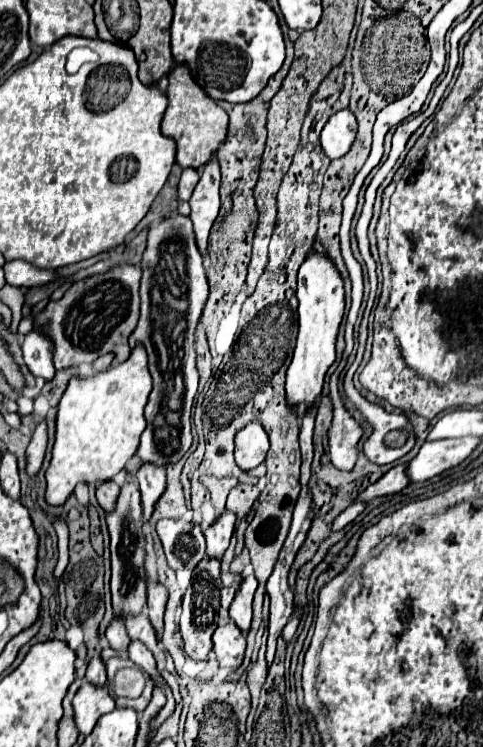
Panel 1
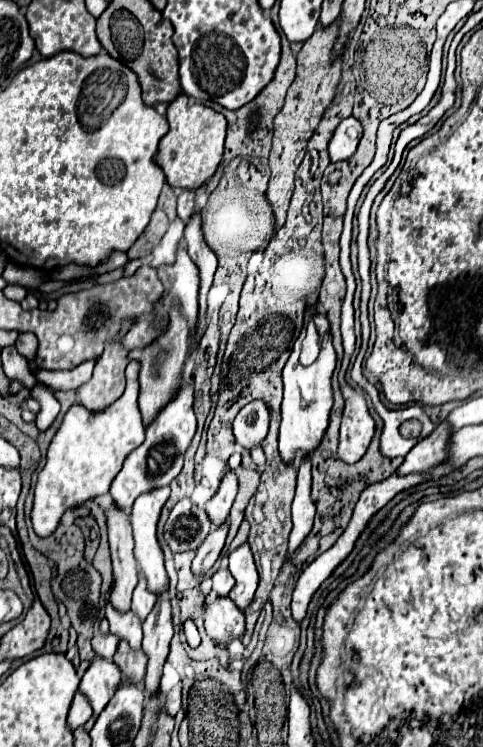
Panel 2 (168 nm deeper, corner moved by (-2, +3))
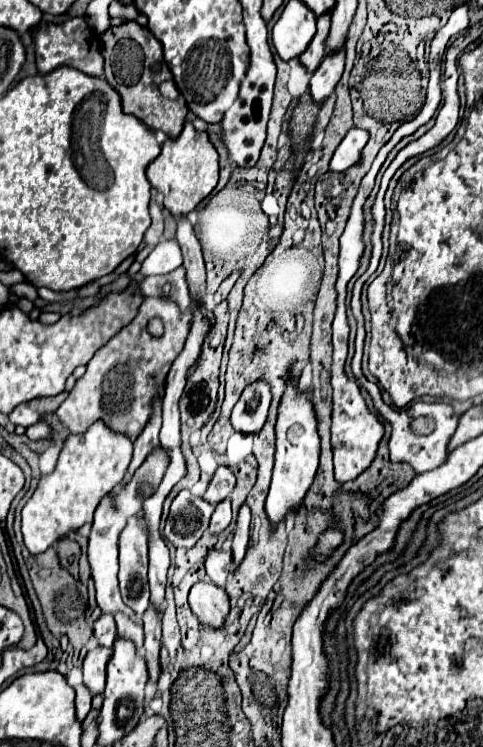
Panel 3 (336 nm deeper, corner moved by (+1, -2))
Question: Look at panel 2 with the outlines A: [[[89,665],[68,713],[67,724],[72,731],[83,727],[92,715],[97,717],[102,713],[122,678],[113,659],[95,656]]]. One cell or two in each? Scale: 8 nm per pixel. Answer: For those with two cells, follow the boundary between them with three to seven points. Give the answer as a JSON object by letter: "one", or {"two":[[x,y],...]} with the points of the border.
{"A":{"two":[[78,691],[81,691],[86,696],[93,714]]}}

